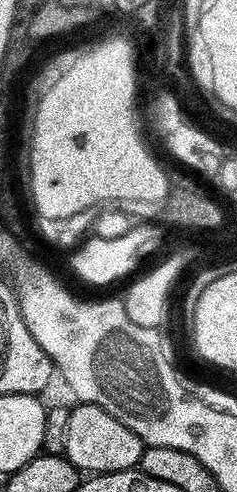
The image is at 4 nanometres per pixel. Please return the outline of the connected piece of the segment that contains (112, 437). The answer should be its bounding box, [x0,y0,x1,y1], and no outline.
[64,404,143,475]

